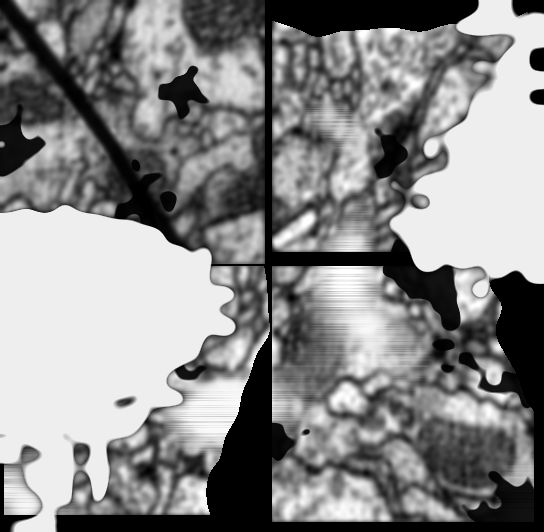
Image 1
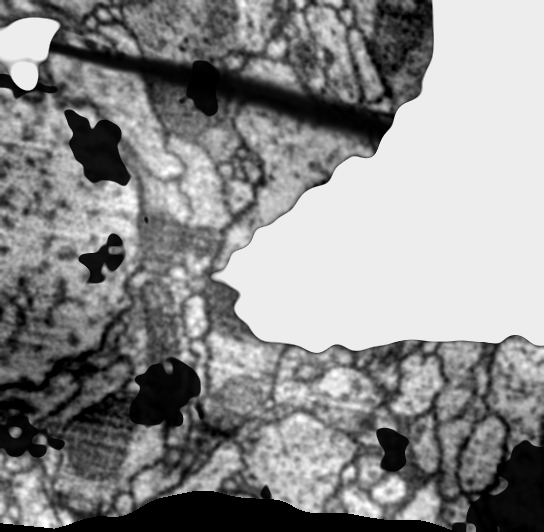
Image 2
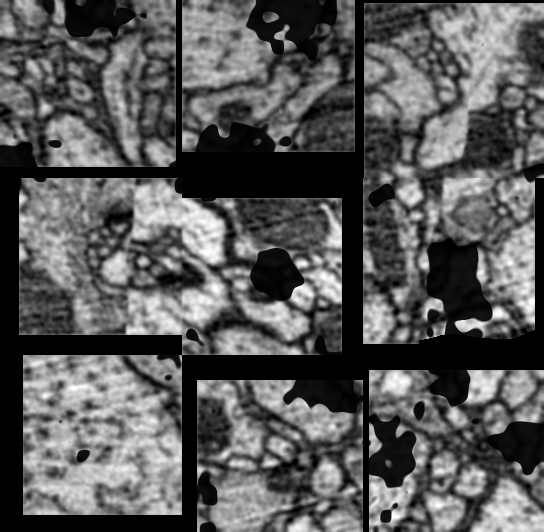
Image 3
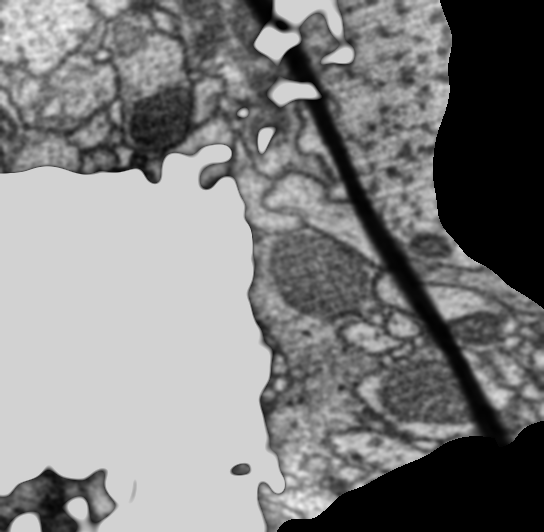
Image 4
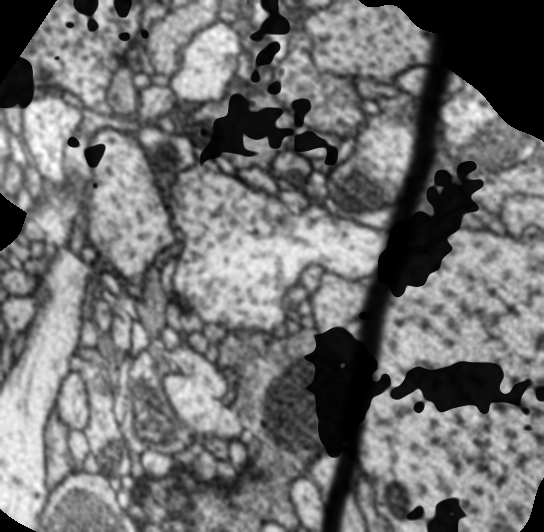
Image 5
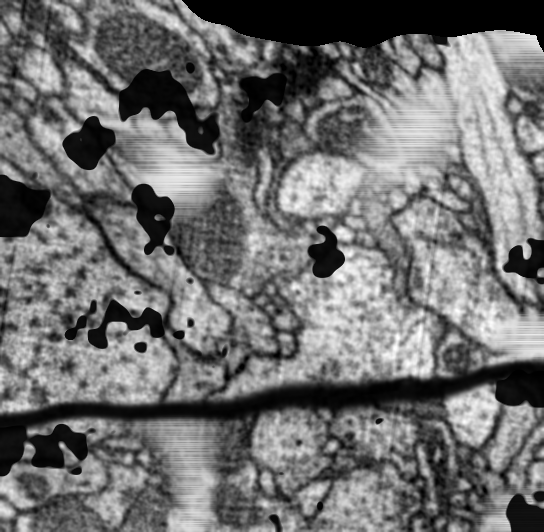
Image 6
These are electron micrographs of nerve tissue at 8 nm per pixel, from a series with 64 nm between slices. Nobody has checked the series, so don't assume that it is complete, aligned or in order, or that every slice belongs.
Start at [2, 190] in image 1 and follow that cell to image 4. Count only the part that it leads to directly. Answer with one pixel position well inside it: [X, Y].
[300, 280]

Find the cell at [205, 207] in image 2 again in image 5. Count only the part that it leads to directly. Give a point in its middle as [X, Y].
[339, 299]

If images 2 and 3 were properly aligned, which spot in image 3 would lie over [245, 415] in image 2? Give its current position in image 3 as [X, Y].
[471, 228]

